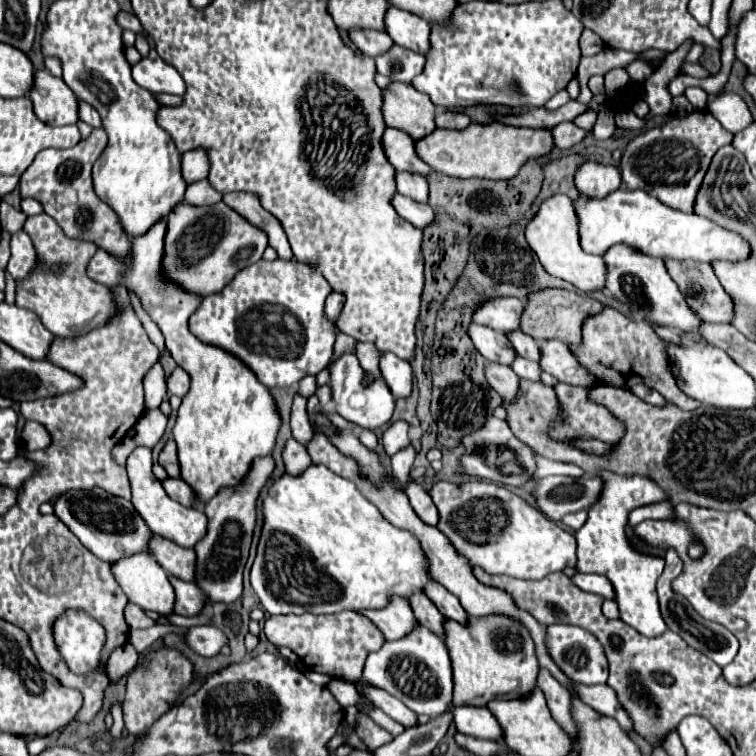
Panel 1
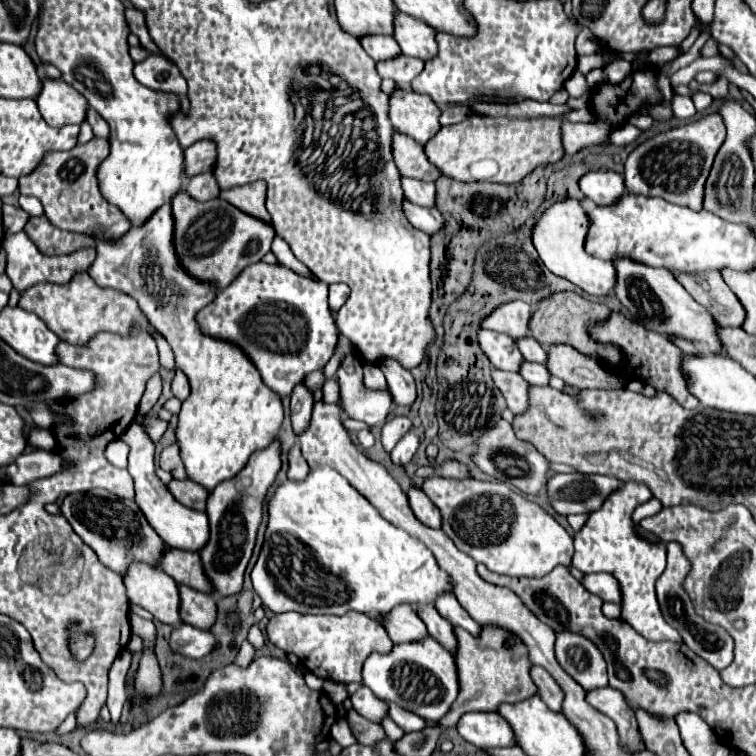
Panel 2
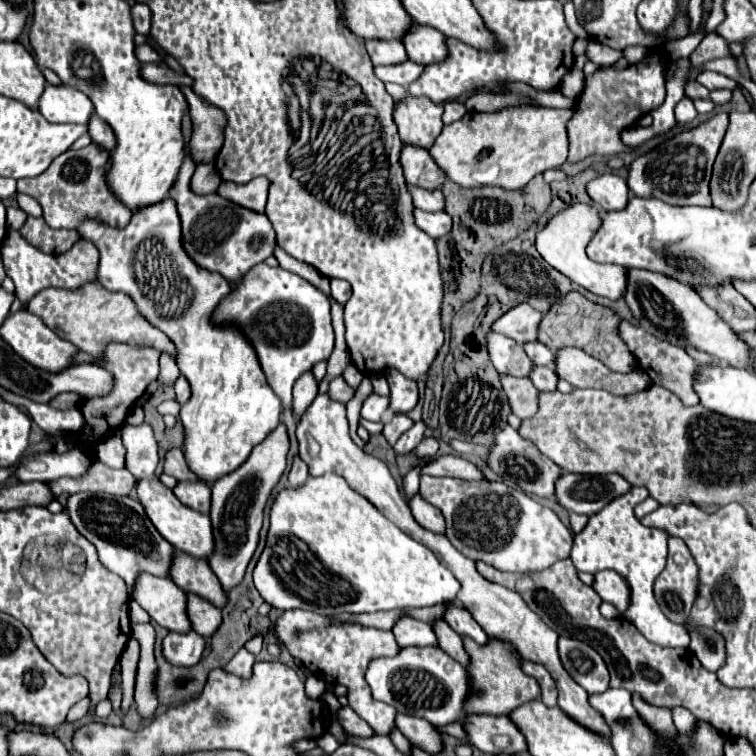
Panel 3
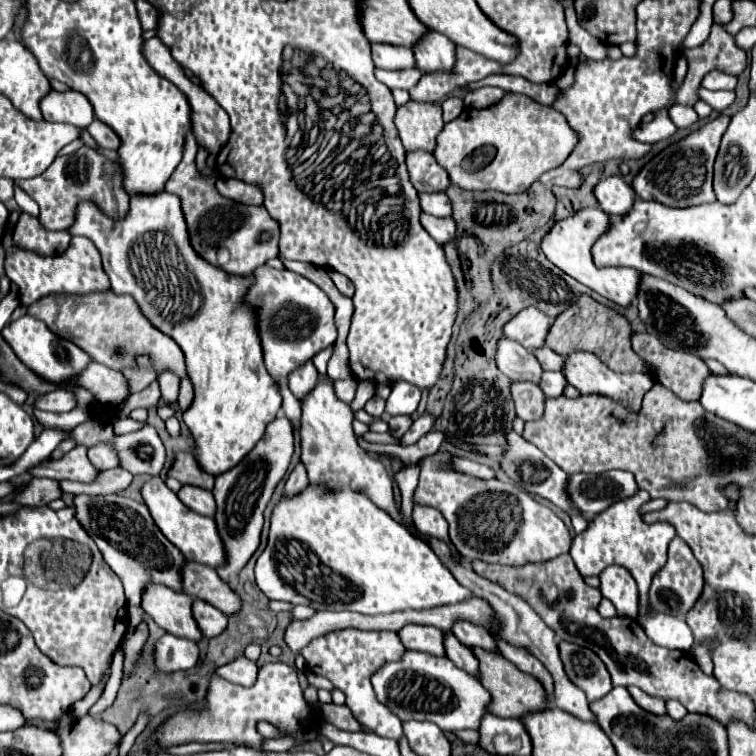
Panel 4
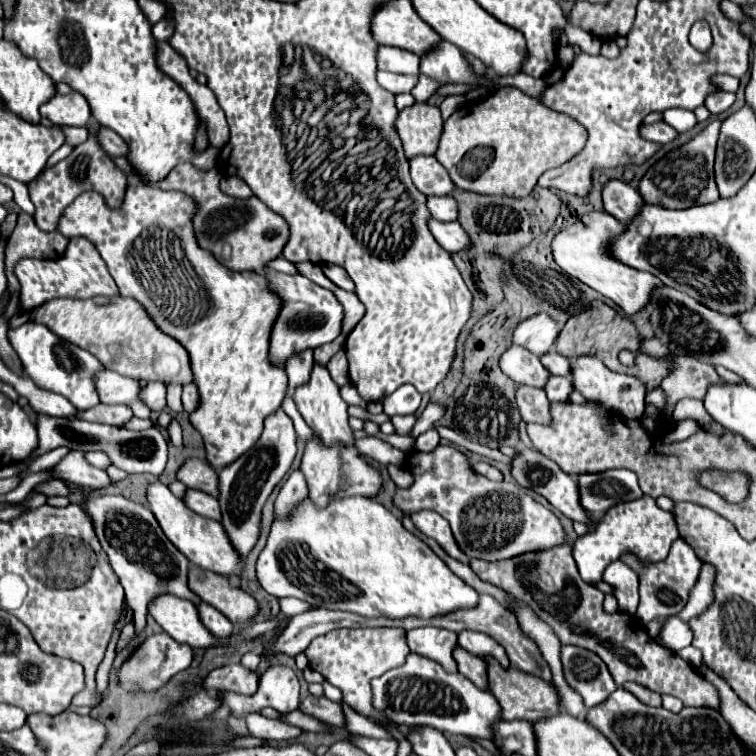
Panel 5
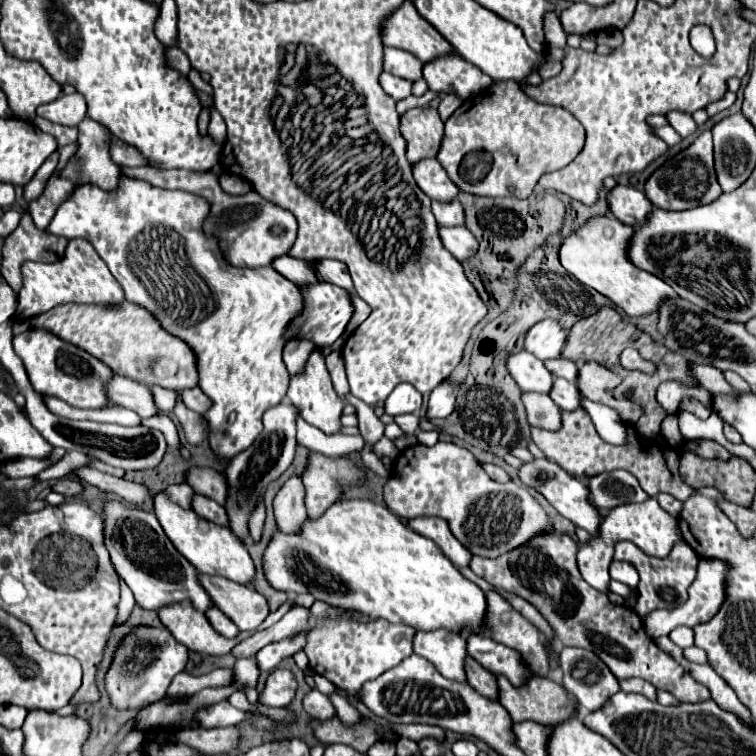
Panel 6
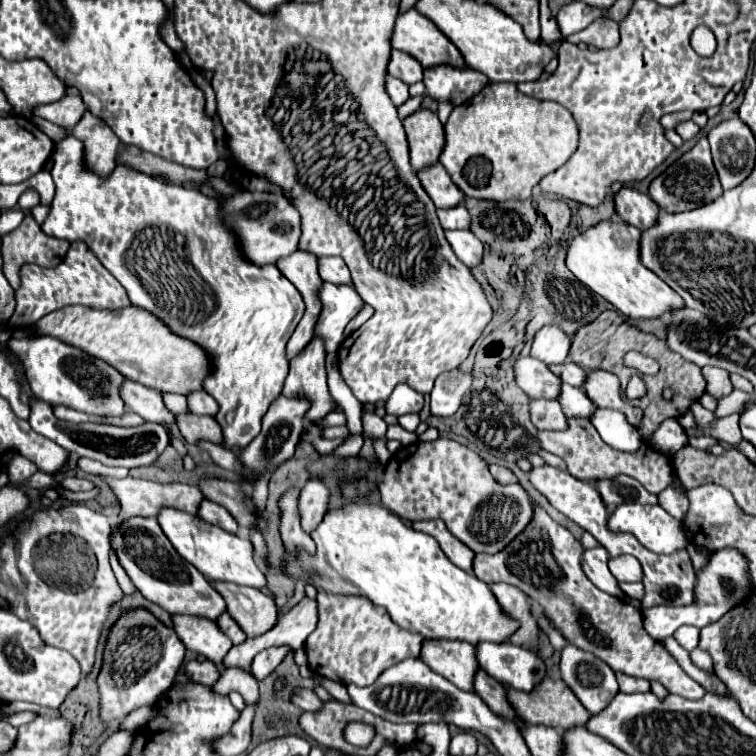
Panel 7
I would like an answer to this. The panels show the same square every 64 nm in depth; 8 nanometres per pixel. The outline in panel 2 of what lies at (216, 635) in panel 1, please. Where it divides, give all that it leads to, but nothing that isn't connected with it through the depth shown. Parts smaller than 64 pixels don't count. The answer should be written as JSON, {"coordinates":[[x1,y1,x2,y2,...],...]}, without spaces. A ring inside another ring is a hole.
{"coordinates":[[182,624,172,632,170,638,172,650,190,656,190,658,204,658,216,648,216,636,212,630,202,630,190,624]]}

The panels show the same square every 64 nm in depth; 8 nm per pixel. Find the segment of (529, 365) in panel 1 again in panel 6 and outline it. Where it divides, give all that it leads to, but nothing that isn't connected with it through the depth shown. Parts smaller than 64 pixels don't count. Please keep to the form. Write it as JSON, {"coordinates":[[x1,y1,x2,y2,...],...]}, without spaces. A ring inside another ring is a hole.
{"coordinates":[[554,378,554,384,550,388,550,398,556,402,560,410,576,410,576,406,580,406,578,396,580,394,576,390,576,384,564,378]]}

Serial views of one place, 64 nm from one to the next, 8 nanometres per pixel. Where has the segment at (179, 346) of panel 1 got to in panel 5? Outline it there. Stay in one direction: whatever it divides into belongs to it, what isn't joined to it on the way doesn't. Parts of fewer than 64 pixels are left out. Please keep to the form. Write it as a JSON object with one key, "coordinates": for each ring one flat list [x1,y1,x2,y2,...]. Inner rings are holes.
{"coordinates":[[142,182,130,184,126,188,124,206,120,210,108,210,100,194,80,194,80,198,76,198,76,202,64,210,58,232,64,236,88,238,106,262,108,272,120,290,120,296,138,300,154,324,186,348,194,384,200,392,198,408,188,418,190,424,202,434,208,464,218,470,248,452,264,430,264,418,280,408,288,390,286,372,274,368,268,360,268,332,272,330,272,322,278,316,280,298,268,290,266,278,260,272,236,274,220,266,212,254,196,246,196,238,192,236,192,200,186,194,164,192,158,186,148,186]]}

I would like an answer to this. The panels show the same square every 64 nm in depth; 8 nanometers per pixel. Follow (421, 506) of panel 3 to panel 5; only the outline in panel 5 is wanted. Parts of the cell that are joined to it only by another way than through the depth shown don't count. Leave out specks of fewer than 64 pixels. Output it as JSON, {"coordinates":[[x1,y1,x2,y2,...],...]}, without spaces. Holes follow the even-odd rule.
{"coordinates":[[420,510,420,512,412,514,412,522,420,532,424,532,430,538,434,538,452,558,456,558,456,560,460,560,464,564,468,562,468,556,462,554,462,550,456,546,454,536,450,532,450,526,440,514,436,514,432,510]]}

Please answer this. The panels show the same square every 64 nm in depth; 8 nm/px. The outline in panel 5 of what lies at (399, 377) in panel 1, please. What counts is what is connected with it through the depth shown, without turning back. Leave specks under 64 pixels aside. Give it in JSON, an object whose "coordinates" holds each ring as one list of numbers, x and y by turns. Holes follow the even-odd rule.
{"coordinates":[[400,386,384,400,384,414,414,414,420,406,420,392,414,386]]}

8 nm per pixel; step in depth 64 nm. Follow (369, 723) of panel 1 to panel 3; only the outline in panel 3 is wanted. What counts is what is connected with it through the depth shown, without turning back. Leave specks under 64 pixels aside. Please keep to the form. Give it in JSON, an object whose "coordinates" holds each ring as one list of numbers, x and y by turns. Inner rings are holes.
{"coordinates":[[350,706,340,708,340,724,344,726,344,730,356,738,368,738,374,736,376,732,370,728,368,722,364,722,360,716,354,714,354,710]]}

